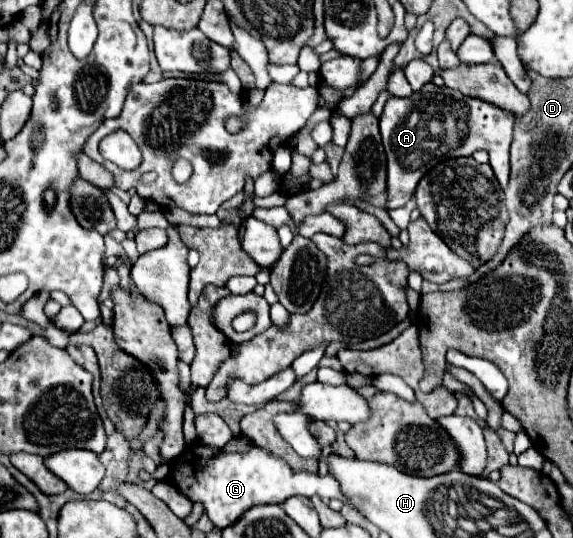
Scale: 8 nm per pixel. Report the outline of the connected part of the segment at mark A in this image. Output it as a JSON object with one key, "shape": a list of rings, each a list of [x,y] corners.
{"shape":[[[434,83],[424,85],[422,91],[412,93],[408,99],[388,99],[380,117],[380,133],[388,159],[388,199],[384,207],[390,211],[408,203],[408,199],[414,195],[416,183],[426,173],[430,153],[432,157],[470,157],[474,151],[484,149],[490,155],[490,167],[494,169],[500,187],[506,189],[512,127],[514,115],[510,111]]]}

